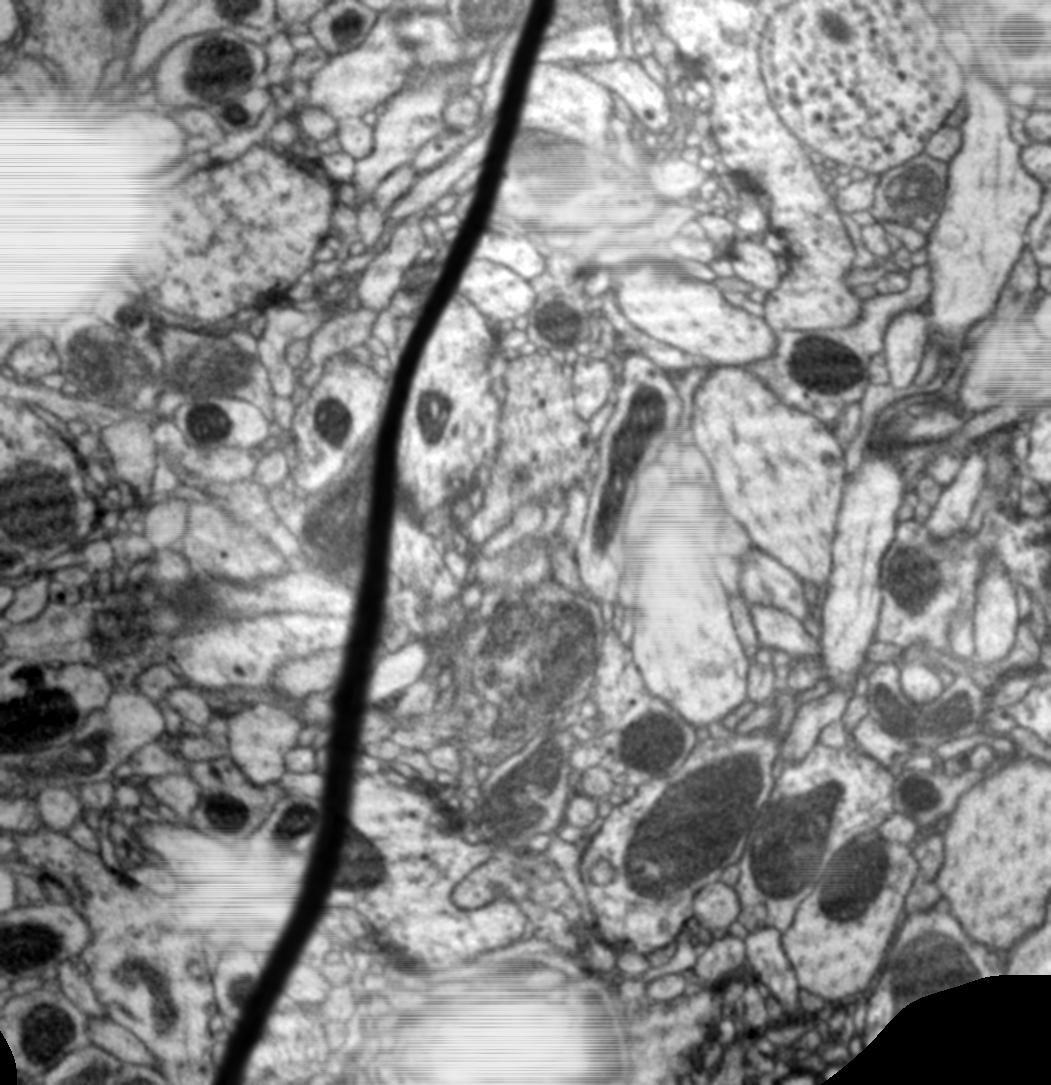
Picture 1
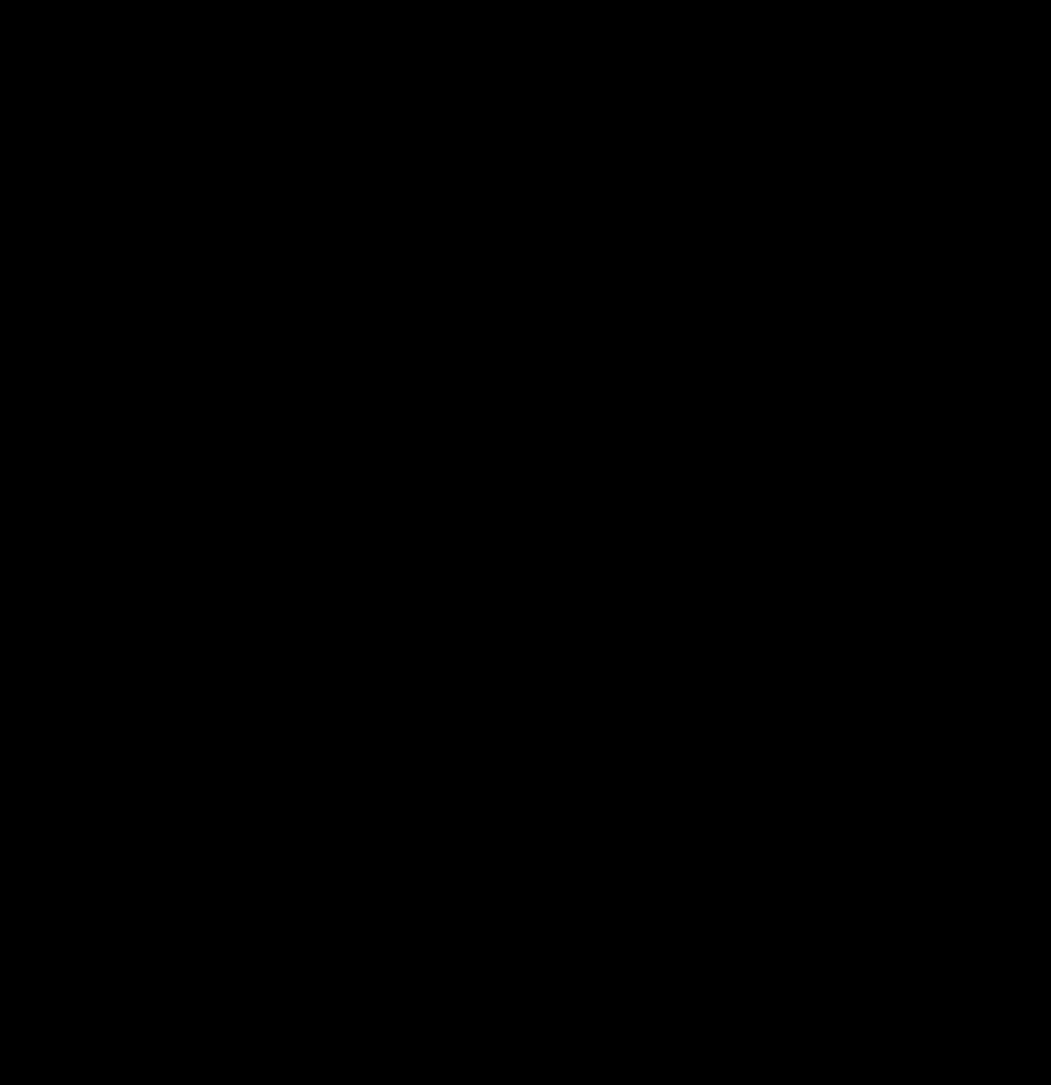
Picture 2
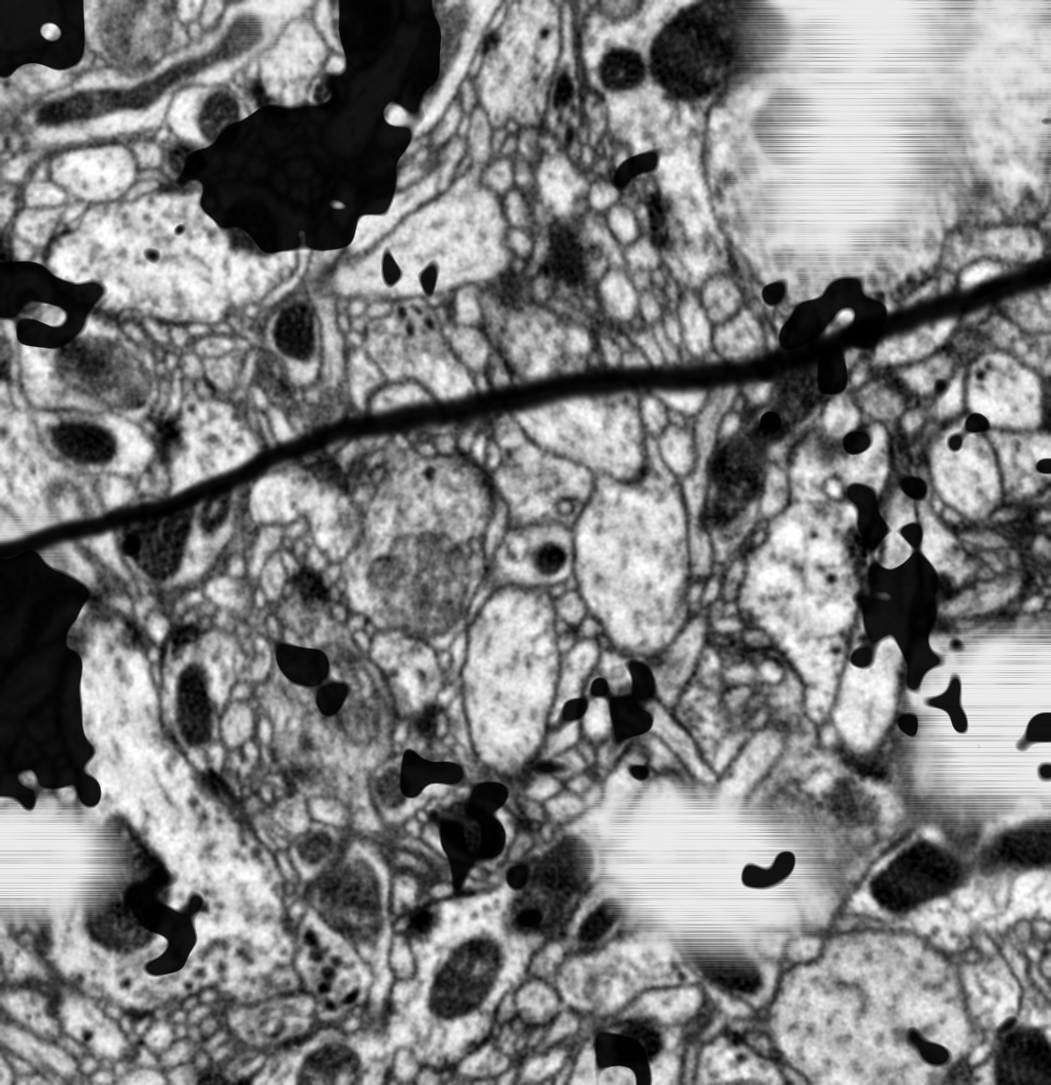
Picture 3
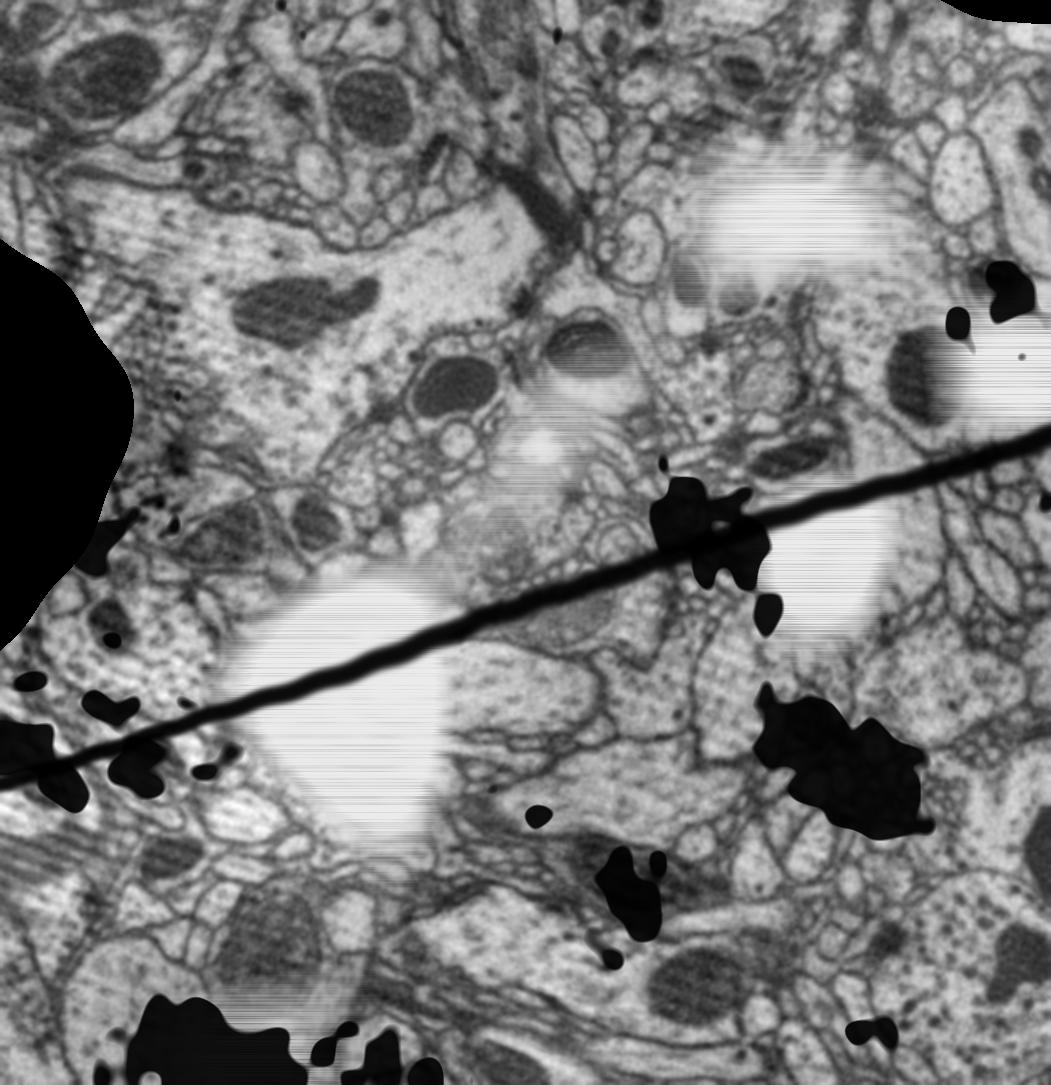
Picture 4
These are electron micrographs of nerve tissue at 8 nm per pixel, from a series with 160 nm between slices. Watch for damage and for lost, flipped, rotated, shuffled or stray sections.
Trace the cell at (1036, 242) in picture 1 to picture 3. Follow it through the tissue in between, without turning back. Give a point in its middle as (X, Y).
(1000, 391)

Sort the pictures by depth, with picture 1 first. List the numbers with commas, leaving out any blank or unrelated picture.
1, 3, 4

